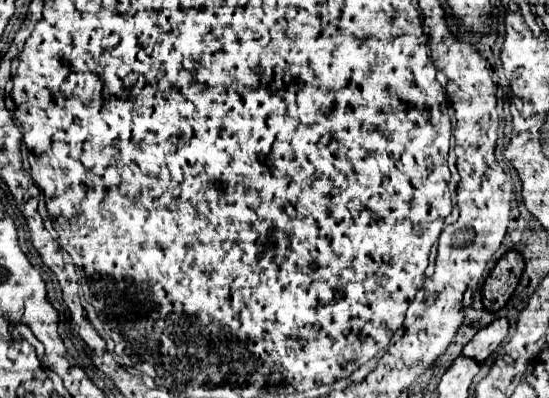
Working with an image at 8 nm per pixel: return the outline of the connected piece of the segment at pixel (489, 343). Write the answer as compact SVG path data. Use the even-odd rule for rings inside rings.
M495 318L489 326L481 328L475 334L475 338L463 348L463 356L473 358L479 364L483 364L497 350L497 346L505 340L507 332L509 332L507 318Z

